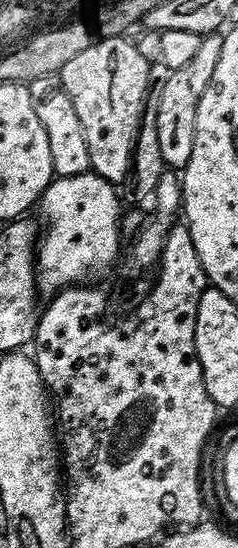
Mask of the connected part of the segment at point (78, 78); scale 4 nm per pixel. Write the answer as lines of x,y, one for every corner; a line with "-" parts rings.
118,37
116,39
106,39
104,41
94,42
92,47
88,47
87,49
83,49
83,53
79,53
75,59
69,59
67,61
67,65
63,65
61,67
60,72
59,72
59,82
60,82
61,86
65,88
65,91
71,97
71,101
77,107
77,110
80,111
80,113
81,113
81,124
85,127
83,129
83,137
87,137
87,149
89,150
89,166
90,166
90,168
91,168
91,170
92,170
94,175
98,175
99,177
103,177
104,179
106,179
106,181
108,181
109,183
112,183
114,185
121,185
121,182
123,182
124,179
125,179
125,182
126,182
126,180
128,180
130,178
130,175
131,175
131,164
133,162
133,147
134,147
134,145
137,144
137,125
138,125
138,120
140,120
141,108
142,108
142,106
144,104
145,96
146,96
146,94
148,92
148,89
149,89
149,69
150,69
151,64
148,63
146,61
146,59
143,57
143,53
139,53
139,49
137,48
136,42
133,42
133,41
129,40
129,43
128,43
127,40
128,40
128,38

